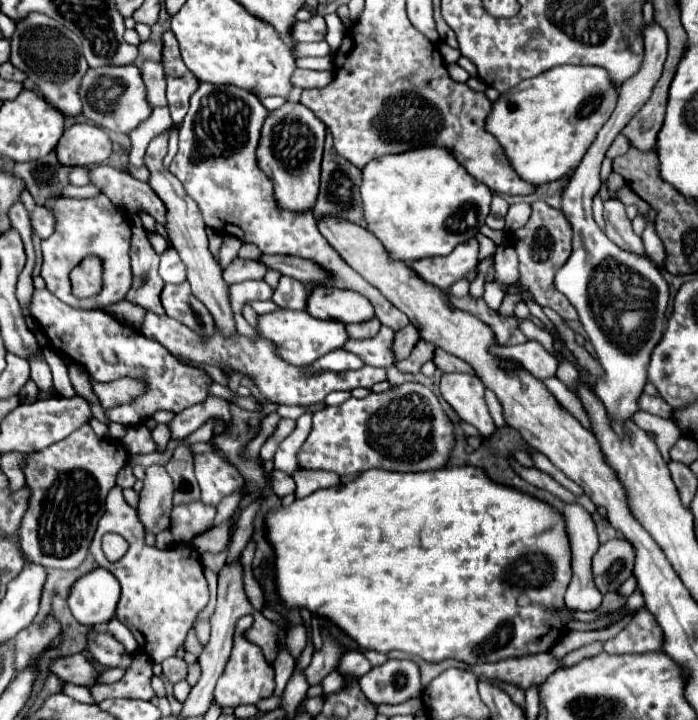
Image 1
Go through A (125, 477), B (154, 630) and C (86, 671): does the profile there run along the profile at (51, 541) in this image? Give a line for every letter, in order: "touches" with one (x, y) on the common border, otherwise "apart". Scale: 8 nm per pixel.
A: touches (118, 472)
B: touches (99, 519)
C: apart

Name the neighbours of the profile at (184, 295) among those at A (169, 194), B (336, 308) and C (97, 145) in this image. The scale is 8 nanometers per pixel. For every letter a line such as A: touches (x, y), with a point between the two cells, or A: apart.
A: touches (202, 303)
B: apart
C: apart

